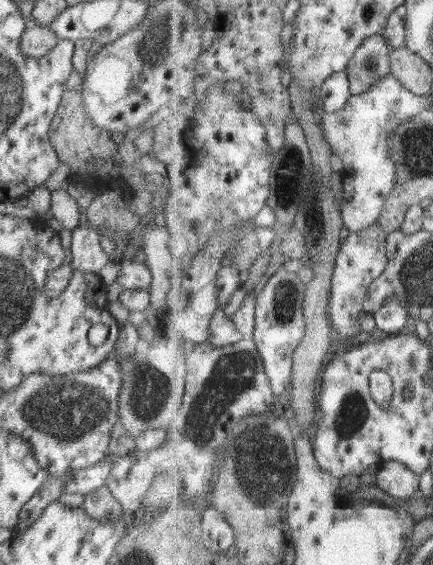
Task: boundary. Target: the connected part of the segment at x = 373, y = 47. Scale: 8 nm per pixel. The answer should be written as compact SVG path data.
M384 34L369 37L347 69L356 95L366 93L393 73L395 48Z

